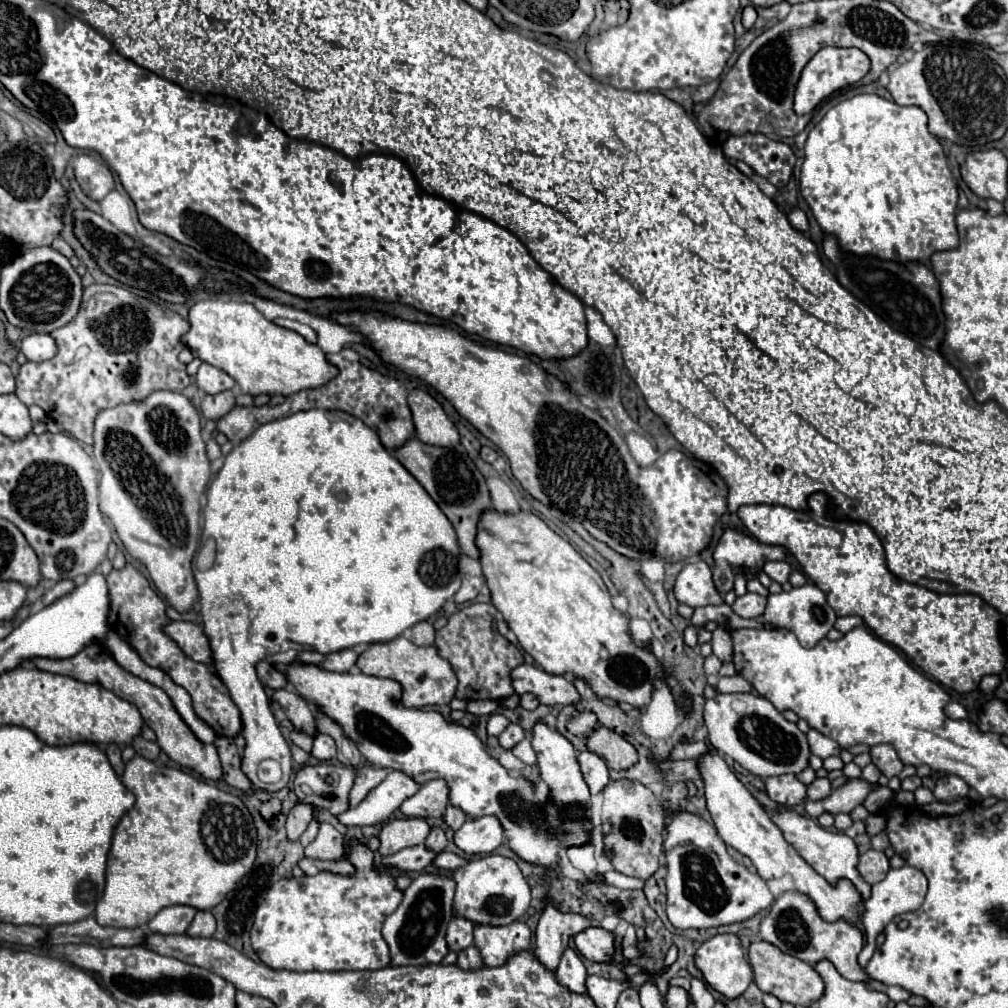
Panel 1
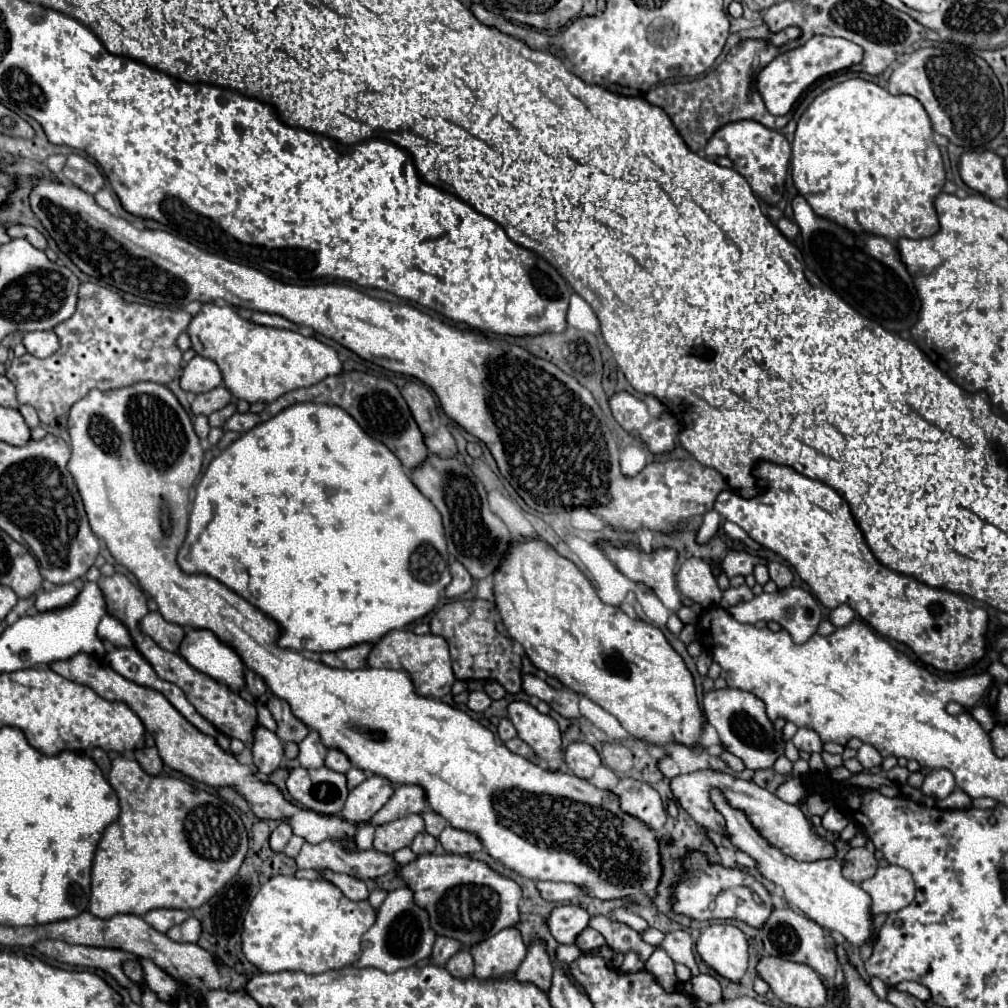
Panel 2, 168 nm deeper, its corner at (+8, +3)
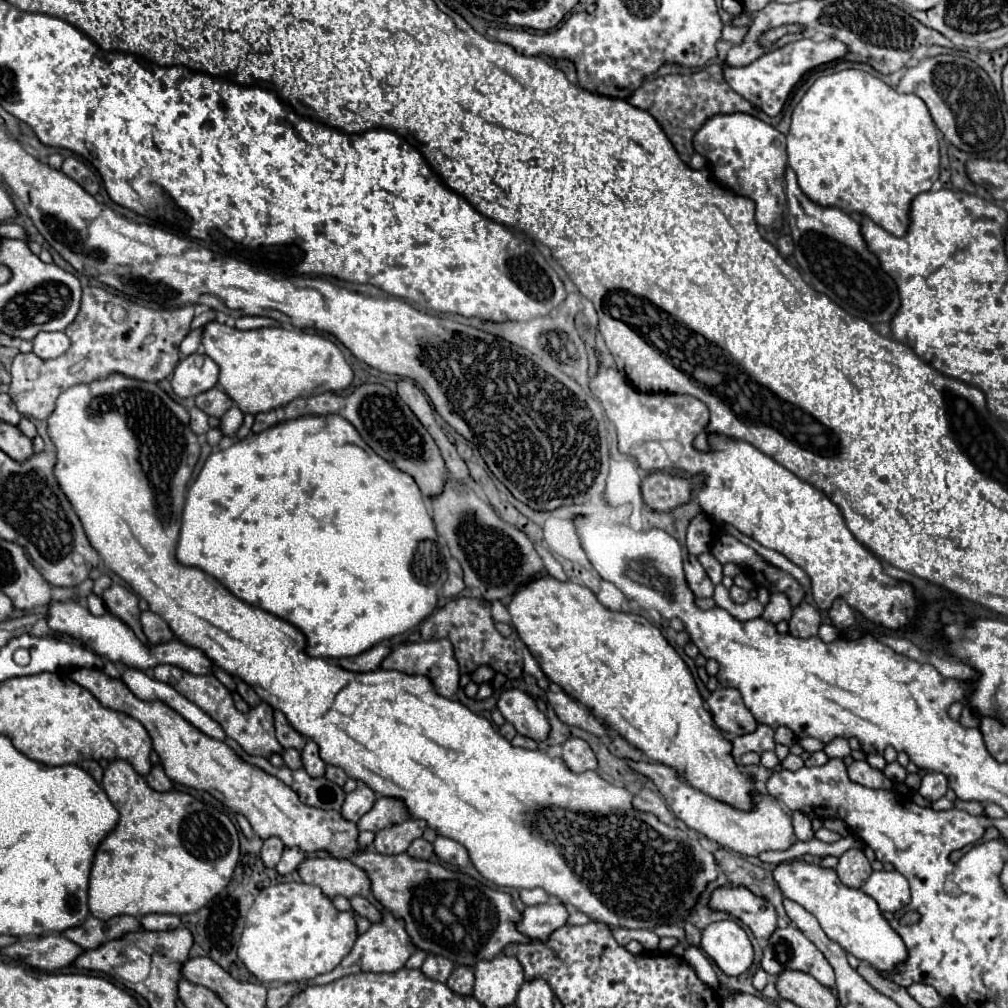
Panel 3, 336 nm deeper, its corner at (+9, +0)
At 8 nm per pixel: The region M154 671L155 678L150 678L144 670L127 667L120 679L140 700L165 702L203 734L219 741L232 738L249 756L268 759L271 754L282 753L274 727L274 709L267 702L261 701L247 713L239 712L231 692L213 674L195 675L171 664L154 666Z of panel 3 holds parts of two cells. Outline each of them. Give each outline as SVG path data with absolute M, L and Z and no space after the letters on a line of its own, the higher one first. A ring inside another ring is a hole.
M159 664L154 666L154 676L157 680L169 684L188 698L190 702L213 718L223 728L226 737L232 738L249 756L258 756L268 759L271 754L282 753L283 747L279 744L274 727L274 709L267 702L261 701L258 706L251 707L249 712L239 712L235 708L233 696L213 674L195 675L190 672L172 666L171 664Z
M127 667L120 679L140 700L165 702L169 708L173 708L175 712L178 712L181 717L193 724L195 728L201 730L203 734L207 734L214 740L226 740L226 734L219 723L205 714L193 702L190 702L188 698L179 694L169 684L165 684L165 682L161 682L156 678L150 678L145 674L144 670L133 667Z

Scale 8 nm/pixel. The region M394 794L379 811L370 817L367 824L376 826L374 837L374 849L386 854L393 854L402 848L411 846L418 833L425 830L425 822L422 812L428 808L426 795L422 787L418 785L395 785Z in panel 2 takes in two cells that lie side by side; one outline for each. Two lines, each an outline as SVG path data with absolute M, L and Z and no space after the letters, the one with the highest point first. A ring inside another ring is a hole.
M395 785L394 794L367 824L384 825L402 819L405 815L422 814L428 808L426 795L418 785Z
M421 814L405 815L402 819L376 826L374 849L386 854L393 854L402 848L411 846L418 833L425 830Z

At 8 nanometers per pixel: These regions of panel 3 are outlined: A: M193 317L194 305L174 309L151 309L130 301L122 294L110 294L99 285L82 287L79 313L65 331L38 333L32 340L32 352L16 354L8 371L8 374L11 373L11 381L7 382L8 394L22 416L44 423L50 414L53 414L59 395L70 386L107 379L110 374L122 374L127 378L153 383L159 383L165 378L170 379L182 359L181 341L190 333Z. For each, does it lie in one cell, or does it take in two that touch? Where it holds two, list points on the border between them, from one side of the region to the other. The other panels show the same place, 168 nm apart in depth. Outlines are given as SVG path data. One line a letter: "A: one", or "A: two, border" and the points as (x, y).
A: two, border (65, 331), (64, 334), (70, 343), (62, 353), (51, 359), (43, 359), (32, 353)

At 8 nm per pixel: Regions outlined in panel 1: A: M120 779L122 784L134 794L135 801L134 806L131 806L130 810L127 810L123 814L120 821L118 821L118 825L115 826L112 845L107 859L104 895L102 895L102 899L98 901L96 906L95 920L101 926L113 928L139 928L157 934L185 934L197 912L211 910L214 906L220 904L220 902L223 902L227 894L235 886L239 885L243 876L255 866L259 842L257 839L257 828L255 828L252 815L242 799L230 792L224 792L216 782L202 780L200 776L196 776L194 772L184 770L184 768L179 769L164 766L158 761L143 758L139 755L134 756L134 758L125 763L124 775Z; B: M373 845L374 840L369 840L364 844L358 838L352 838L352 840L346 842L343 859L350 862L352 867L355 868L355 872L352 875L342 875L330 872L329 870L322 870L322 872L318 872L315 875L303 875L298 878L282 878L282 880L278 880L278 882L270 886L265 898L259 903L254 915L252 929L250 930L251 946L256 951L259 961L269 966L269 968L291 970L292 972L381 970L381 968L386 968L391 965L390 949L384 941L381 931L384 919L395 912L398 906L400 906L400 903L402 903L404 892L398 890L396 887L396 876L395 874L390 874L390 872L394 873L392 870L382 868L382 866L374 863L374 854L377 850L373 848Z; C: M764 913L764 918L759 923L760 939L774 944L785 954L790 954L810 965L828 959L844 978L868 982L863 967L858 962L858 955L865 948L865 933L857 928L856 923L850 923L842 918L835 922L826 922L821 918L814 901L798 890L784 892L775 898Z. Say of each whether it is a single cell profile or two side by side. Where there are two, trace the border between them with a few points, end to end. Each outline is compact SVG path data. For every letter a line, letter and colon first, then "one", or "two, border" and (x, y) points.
A: two, border (199, 910), (192, 905), (167, 905), (145, 928)
B: one
C: one

